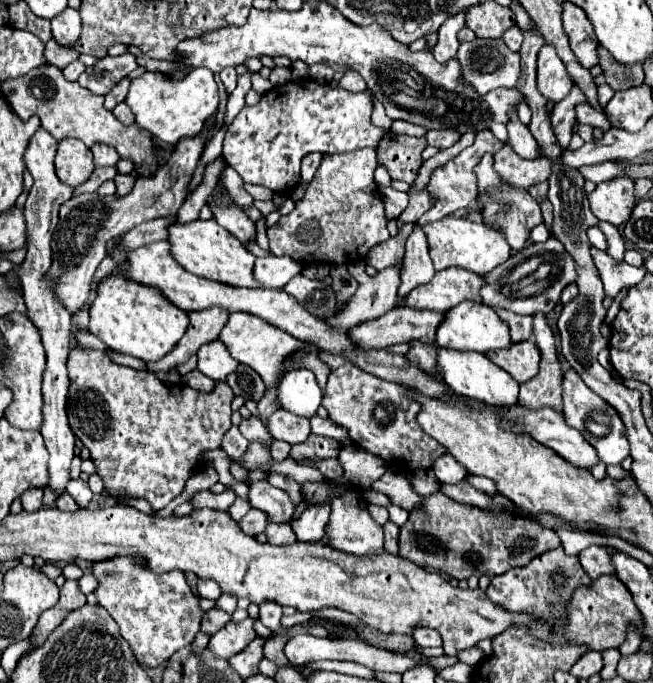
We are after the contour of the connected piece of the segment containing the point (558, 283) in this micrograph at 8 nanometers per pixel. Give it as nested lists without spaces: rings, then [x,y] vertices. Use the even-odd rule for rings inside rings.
[[[550,236],[546,242],[530,244],[528,248],[522,248],[520,252],[514,252],[504,264],[496,266],[488,276],[484,274],[482,278],[484,278],[484,286],[480,290],[480,296],[482,296],[484,304],[488,304],[492,308],[504,308],[504,310],[510,310],[514,314],[534,314],[534,312],[550,312],[556,306],[562,290],[568,284],[576,282],[578,274],[576,274],[576,262],[574,262],[574,258],[570,258],[570,254],[566,254],[562,242],[558,242],[558,240],[554,240]],[[534,256],[540,258],[542,264],[550,264],[548,276],[544,276],[540,280],[534,280],[532,284],[526,284],[526,276],[522,280],[514,280],[512,282],[512,274],[510,272],[514,268],[518,268],[522,262],[526,262],[526,260],[530,260]]]

